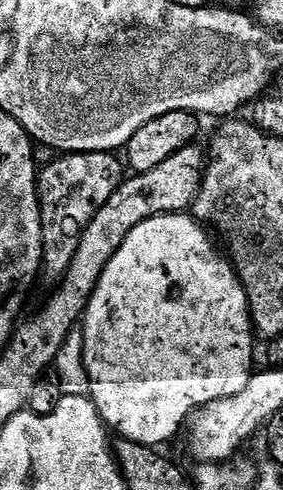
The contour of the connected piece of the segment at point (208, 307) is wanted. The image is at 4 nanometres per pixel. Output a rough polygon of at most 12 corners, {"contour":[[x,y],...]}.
{"contour":[[190,214],[140,222],[81,329],[90,399],[163,446],[256,333]]}

